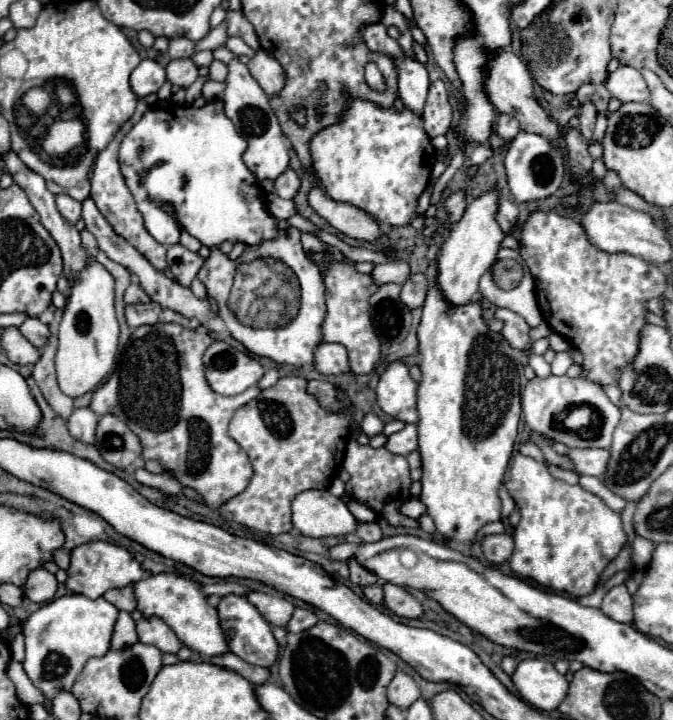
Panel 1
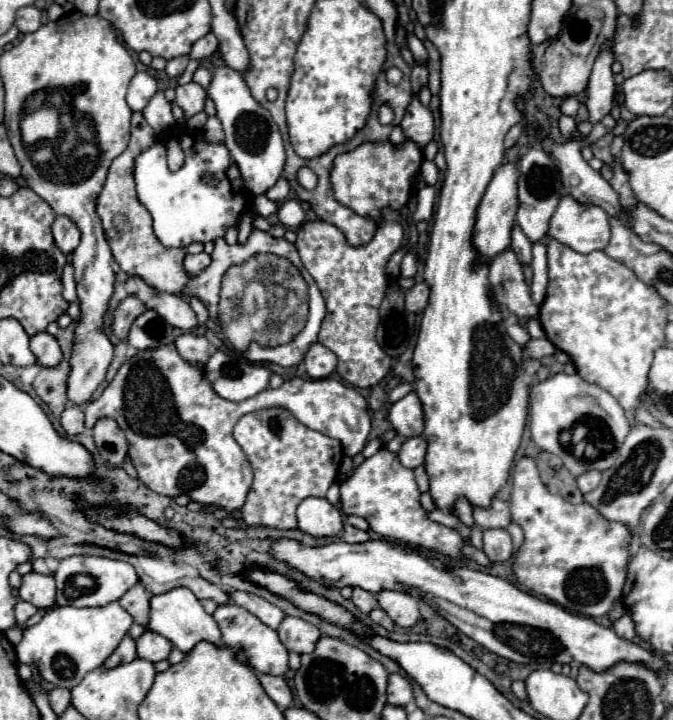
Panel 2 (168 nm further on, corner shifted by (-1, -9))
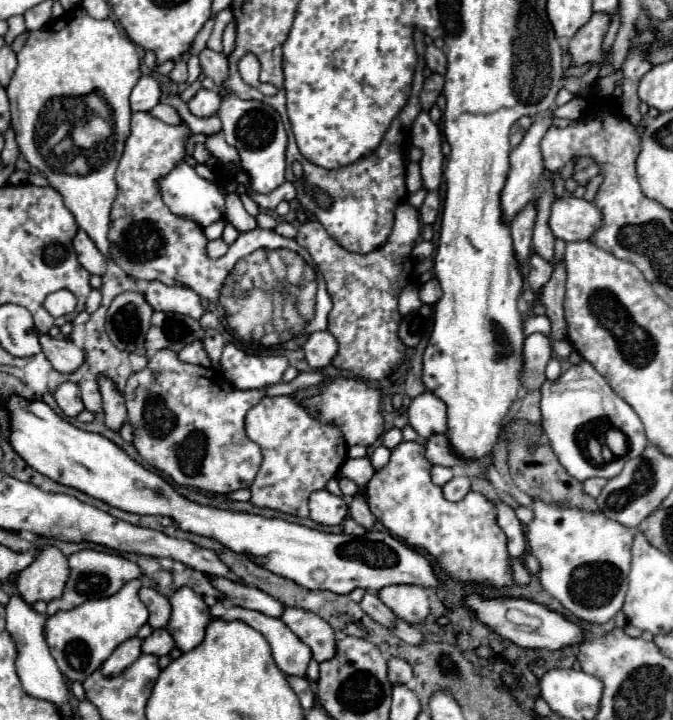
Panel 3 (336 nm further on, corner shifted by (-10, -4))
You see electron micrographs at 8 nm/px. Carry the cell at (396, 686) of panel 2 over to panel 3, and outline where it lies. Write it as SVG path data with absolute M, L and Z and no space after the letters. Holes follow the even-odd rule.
M390 658L388 660L388 680L392 684L406 684L412 678L412 668L402 658Z

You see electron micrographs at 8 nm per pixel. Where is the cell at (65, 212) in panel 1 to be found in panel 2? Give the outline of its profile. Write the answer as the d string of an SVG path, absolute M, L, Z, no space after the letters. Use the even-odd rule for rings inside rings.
M57 215L53 221L53 237L55 237L57 247L63 253L69 253L77 247L79 239L81 239L81 231L77 231L77 225L69 217Z

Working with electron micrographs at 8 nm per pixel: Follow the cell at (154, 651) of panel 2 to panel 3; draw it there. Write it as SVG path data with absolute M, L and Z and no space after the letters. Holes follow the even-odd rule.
M164 628L154 630L146 640L142 640L142 652L144 652L144 654L164 656L164 654L168 654L172 648L174 648L174 640L172 640L172 636L170 636Z

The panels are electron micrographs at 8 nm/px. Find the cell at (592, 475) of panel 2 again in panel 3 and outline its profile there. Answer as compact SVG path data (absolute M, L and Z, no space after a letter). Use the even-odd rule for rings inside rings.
M590 478L590 480L586 480L586 482L582 484L582 488L584 488L586 494L590 494L592 498L598 498L598 494L600 494L600 490L602 490L604 484L606 484L604 478Z

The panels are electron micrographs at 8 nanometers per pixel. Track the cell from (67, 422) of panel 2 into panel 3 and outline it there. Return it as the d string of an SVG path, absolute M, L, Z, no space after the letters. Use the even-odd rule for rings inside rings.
M62 382L52 396L66 416L78 416L78 412L84 410L84 404L80 400L80 388L76 382Z

